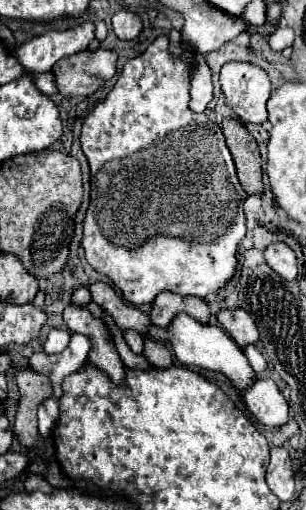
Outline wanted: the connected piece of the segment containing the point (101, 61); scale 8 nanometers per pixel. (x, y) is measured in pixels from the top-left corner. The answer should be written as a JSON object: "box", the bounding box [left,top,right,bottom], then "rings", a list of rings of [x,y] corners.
{"box":[53,49,117,97],"rings":[[[107,49],[83,51],[63,57],[53,67],[55,85],[63,97],[87,97],[95,93],[105,79],[117,73],[117,53]]]}

